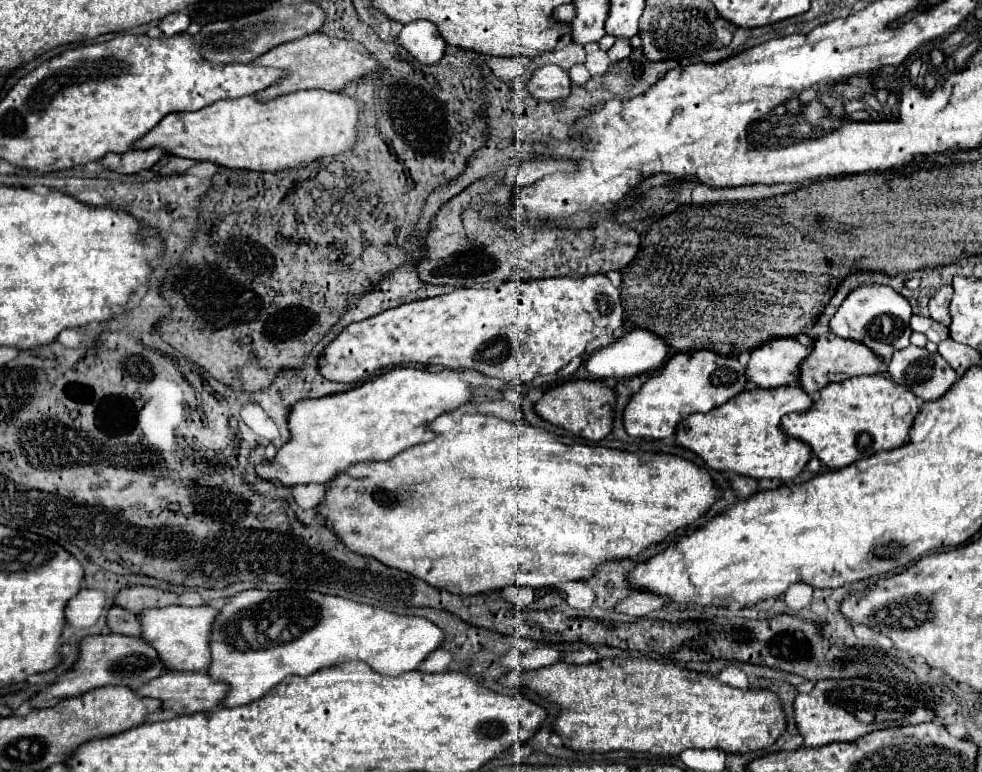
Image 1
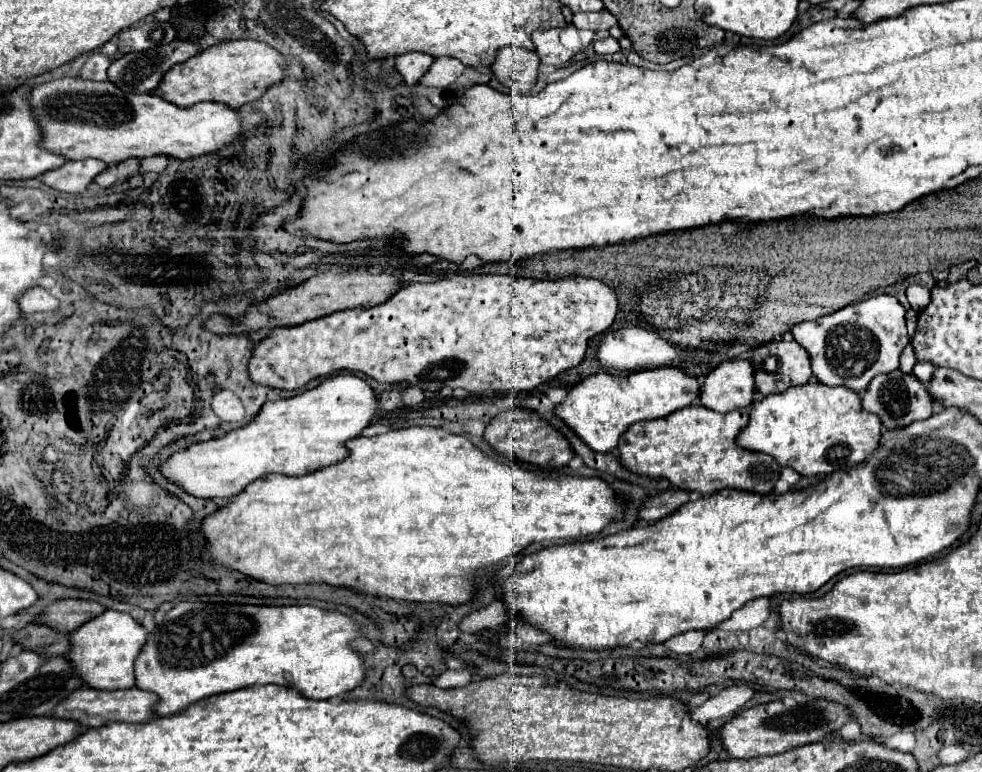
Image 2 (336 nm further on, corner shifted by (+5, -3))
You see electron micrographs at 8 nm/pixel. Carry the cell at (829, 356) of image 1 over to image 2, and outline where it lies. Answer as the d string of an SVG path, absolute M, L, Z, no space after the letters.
M791 338L759 346L751 362L755 366L755 386L763 396L781 394L789 386L801 386L813 378L809 352Z

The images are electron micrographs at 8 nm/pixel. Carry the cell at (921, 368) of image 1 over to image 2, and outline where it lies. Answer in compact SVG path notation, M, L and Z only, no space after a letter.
M893 370L893 374L879 374L861 394L863 408L871 414L877 414L883 422L885 430L893 430L899 426L907 426L917 420L925 420L931 416L933 398L929 398L927 386L913 374L905 374L901 370Z

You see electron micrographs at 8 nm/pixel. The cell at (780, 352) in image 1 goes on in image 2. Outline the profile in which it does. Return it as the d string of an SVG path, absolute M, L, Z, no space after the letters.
M729 360L705 376L701 404L715 412L747 408L755 400L753 364L749 360Z

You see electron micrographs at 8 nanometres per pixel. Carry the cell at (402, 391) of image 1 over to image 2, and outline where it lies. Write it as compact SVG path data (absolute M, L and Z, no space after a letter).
M337 374L293 398L265 402L255 420L245 428L175 452L161 466L161 472L199 498L237 496L253 480L271 472L305 476L335 462L343 462L349 456L345 444L361 436L377 414L379 396L367 380L355 374Z

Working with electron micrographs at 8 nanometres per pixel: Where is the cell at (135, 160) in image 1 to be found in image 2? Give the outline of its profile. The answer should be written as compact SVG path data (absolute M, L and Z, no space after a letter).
M71 160L67 162L65 166L57 168L57 170L51 170L51 172L45 172L41 176L41 180L59 190L59 192L67 192L67 194L79 194L79 192L85 192L87 186L95 180L97 174L101 174L105 170L105 162L101 160Z

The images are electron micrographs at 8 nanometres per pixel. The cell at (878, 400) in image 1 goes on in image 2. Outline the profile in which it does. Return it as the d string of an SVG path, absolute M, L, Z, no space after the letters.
M811 380L805 386L787 388L781 394L765 396L763 400L753 402L749 414L747 428L737 436L737 444L747 450L763 452L773 456L781 466L791 466L801 476L815 476L815 474L831 474L833 470L849 468L861 464L869 454L873 454L879 446L881 438L881 420L875 414L869 414L861 406L861 396L847 386L825 386L821 382Z

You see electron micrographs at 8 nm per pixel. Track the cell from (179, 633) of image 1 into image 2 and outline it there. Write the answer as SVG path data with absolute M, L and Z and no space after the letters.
M105 610L101 616L89 620L85 626L77 628L71 634L73 646L67 652L67 658L81 672L81 678L87 686L99 690L117 690L135 686L135 660L143 650L149 632L127 612Z

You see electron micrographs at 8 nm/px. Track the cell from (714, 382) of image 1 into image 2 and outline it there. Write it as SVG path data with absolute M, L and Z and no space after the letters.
M677 366L643 370L629 376L593 374L569 390L565 402L557 406L557 416L561 416L591 450L611 452L631 424L665 418L679 408L691 406L699 400L699 390L701 382Z

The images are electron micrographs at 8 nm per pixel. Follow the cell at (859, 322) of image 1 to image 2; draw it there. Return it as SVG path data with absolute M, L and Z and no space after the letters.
M879 294L865 302L845 306L811 322L801 322L791 332L811 354L813 376L817 376L819 382L829 386L847 386L857 392L863 392L877 374L897 370L901 350L909 344L905 308L889 294Z

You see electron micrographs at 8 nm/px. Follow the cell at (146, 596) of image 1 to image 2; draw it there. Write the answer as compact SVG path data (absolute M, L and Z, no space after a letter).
M79 598L57 600L49 608L45 608L45 614L37 622L53 626L61 632L73 632L85 622L101 616L101 612L105 610L107 608L103 604L93 600L79 600Z

